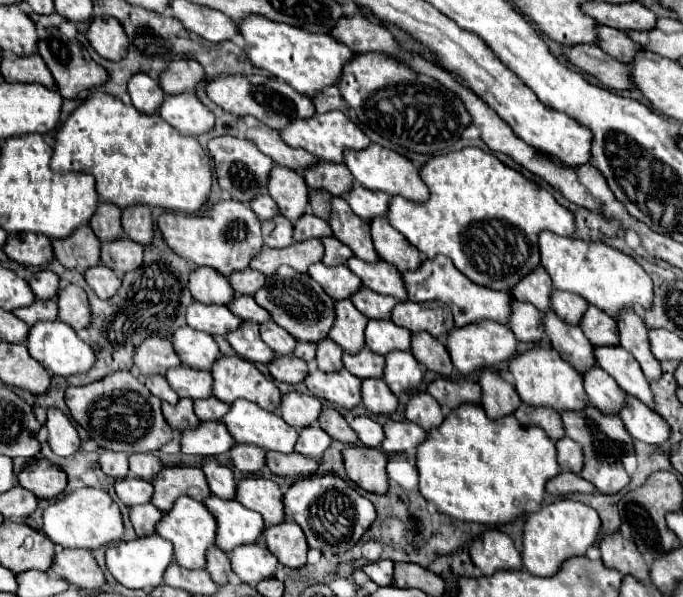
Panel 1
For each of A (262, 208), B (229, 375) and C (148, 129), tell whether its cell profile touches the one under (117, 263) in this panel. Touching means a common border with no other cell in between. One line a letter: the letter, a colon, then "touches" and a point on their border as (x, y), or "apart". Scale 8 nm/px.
A: apart
B: apart
C: apart

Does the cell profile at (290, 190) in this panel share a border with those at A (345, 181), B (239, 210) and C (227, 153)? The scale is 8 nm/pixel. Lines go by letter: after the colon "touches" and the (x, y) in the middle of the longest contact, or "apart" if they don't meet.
A: touches (304, 181)
B: apart
C: touches (268, 179)

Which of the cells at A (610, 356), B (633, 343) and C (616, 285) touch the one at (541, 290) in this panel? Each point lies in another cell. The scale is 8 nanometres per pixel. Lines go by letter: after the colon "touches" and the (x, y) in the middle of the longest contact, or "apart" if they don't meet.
A: apart
B: apart
C: touches (548, 275)

